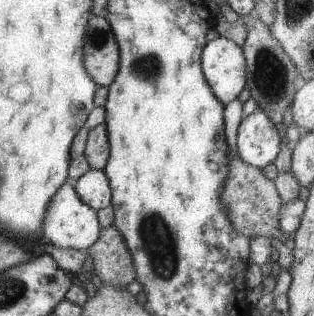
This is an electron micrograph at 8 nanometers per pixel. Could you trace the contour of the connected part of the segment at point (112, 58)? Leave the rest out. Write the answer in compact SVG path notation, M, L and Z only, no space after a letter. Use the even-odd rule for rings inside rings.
M90 16L82 45L82 63L97 87L108 87L119 71L119 49L104 16Z

